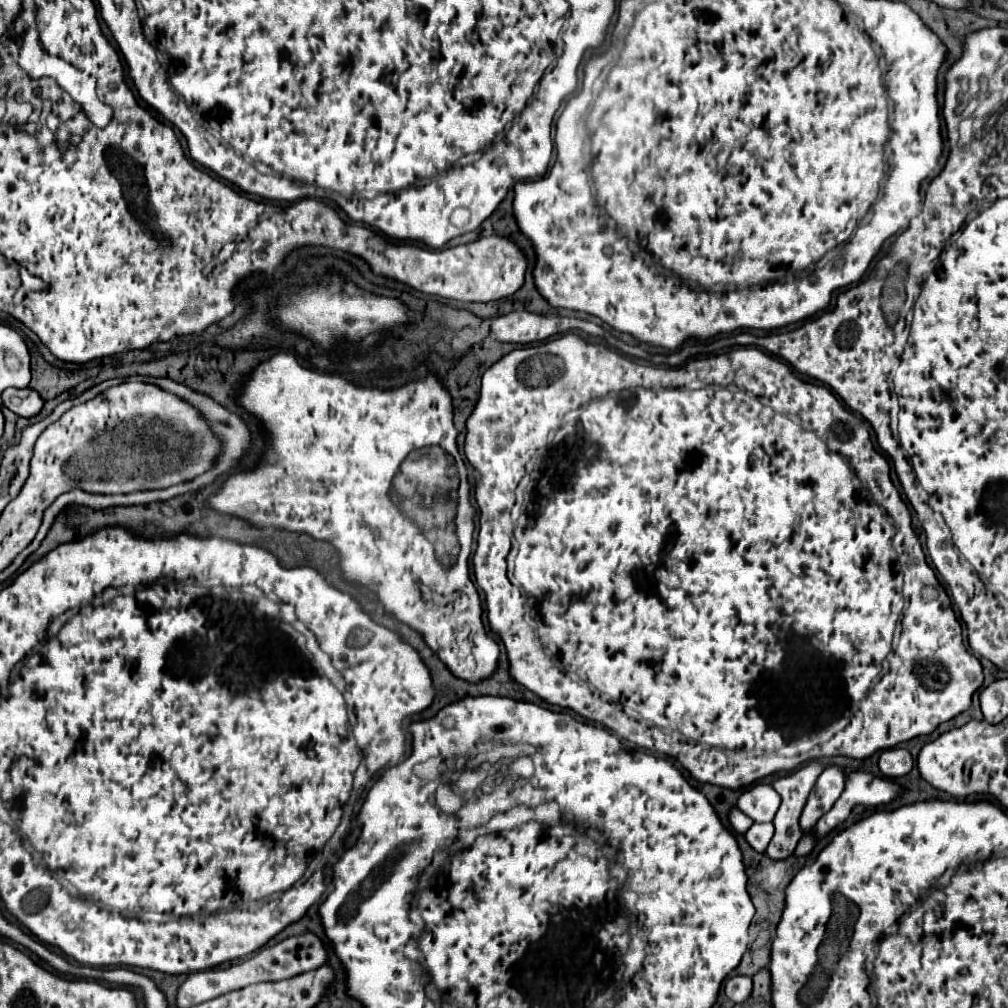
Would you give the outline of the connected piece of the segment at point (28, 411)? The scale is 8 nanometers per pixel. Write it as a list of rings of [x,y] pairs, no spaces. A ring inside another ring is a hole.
[[[14,387],[6,389],[2,393],[2,403],[4,403],[4,407],[8,407],[18,417],[28,417],[28,419],[38,415],[42,405],[44,405],[42,397],[30,387],[26,387],[26,389],[14,389]]]

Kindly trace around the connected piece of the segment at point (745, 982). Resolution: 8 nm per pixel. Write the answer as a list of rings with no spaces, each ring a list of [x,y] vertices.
[[[730,977],[724,985],[724,991],[726,991],[726,997],[734,1003],[744,1003],[750,993],[752,993],[752,979],[750,977]]]

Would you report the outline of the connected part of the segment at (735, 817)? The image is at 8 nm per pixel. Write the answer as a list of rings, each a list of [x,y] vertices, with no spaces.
[[[737,807],[731,808],[728,819],[733,830],[741,834],[744,834],[754,823],[750,817],[742,813]]]

